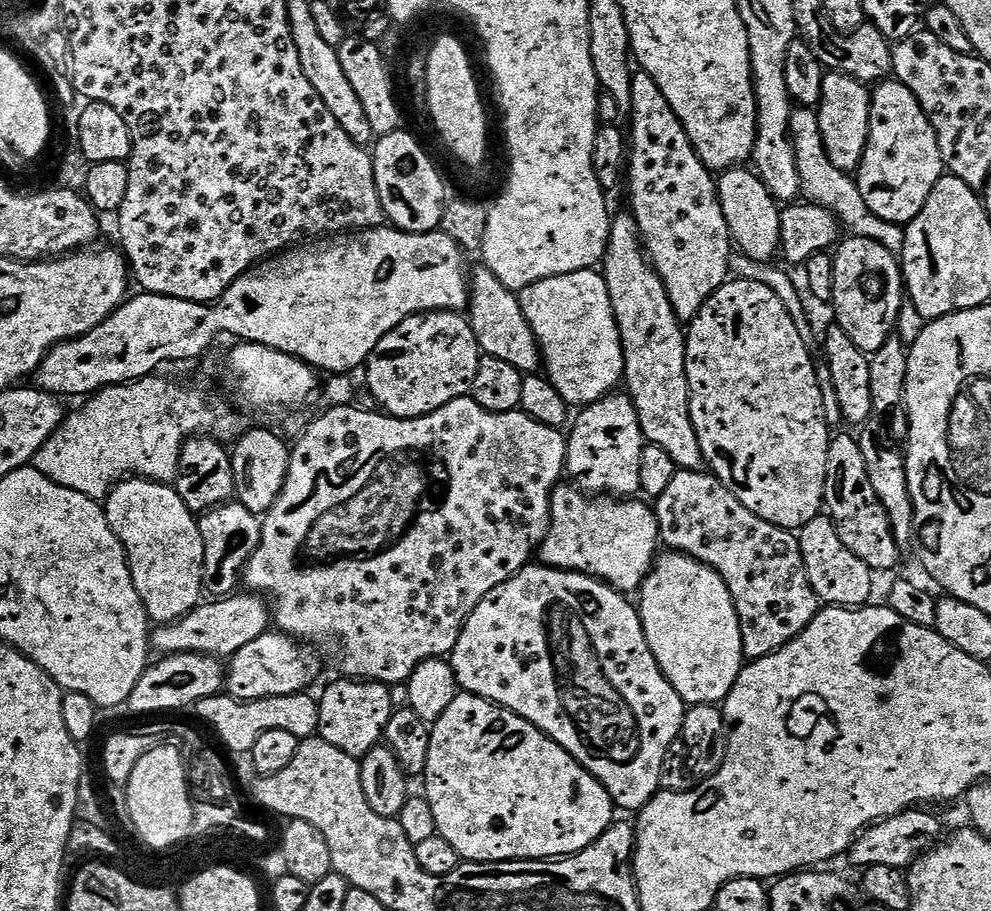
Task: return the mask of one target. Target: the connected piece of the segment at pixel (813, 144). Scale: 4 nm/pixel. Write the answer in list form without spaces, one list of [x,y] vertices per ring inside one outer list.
[[[797,107],[792,113],[788,131],[792,137],[792,149],[798,162],[800,189],[803,195],[811,203],[820,204],[826,210],[834,213],[837,220],[851,235],[870,238],[874,242],[886,246],[886,250],[897,254],[903,253],[904,228],[878,218],[878,214],[874,214],[874,210],[870,210],[870,206],[866,206],[866,198],[862,198],[855,179],[849,173],[838,170],[838,166],[834,166],[834,162],[830,162],[822,138],[819,115],[811,107]]]

